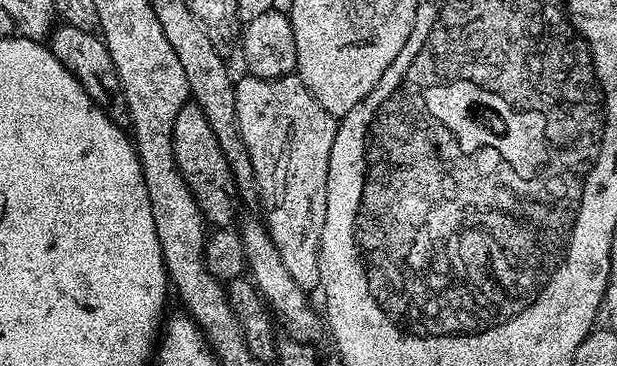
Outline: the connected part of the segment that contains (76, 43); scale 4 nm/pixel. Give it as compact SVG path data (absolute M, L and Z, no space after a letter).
M60 24L52 30L46 45L53 56L76 77L78 84L82 84L93 104L100 107L117 124L129 121L128 105L124 102L122 84L118 80L118 68L114 68L114 60L99 33Z

